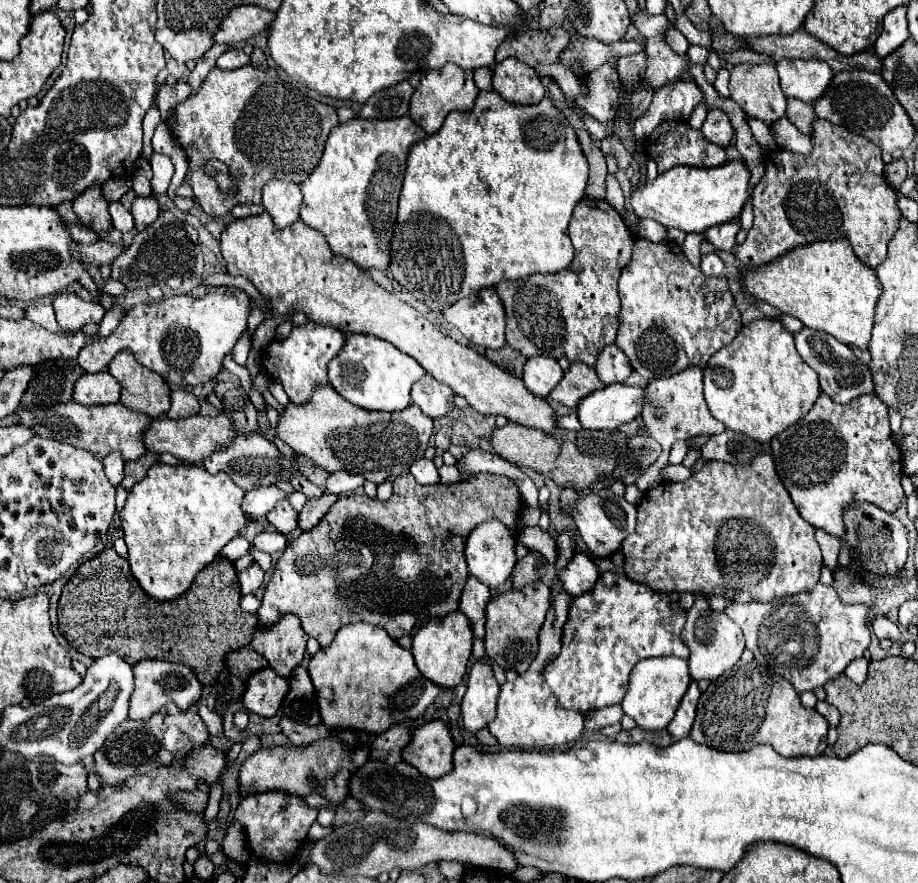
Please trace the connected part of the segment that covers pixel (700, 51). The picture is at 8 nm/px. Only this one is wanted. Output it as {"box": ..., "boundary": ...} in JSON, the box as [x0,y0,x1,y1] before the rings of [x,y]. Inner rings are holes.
{"box":[688,46,708,66],"boundary":[[[690,46],[688,48],[688,62],[692,64],[692,66],[696,66],[696,64],[700,64],[700,66],[706,66],[708,62],[708,50],[706,48],[698,48],[698,46]]]}

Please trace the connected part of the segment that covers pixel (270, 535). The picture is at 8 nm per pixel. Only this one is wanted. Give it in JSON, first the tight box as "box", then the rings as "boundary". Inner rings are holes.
{"box":[252,532,288,554],"boundary":[[[262,532],[262,534],[258,534],[258,536],[254,538],[252,544],[254,544],[258,550],[262,550],[262,552],[274,554],[274,552],[280,552],[280,550],[286,548],[288,538],[286,538],[284,534],[280,534],[280,532]]]}

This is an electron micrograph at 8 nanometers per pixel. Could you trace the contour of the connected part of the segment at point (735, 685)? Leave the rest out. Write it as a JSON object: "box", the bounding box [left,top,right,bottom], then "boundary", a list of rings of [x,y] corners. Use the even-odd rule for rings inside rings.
{"box":[690,660,828,756],"boundary":[[[756,660],[738,662],[732,670],[724,672],[718,680],[710,684],[708,690],[702,692],[696,708],[696,720],[690,732],[692,740],[706,744],[714,750],[742,752],[758,744],[770,744],[782,756],[820,756],[828,746],[826,734],[828,734],[826,718],[818,714],[814,708],[804,708],[792,684],[778,674],[768,674],[768,668],[760,666]]]}

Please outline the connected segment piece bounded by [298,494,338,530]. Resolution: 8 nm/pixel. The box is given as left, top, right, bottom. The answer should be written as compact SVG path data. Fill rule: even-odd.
M324 494L316 500L308 500L300 512L300 518L298 518L298 524L302 530L312 530L320 520L322 516L332 508L332 504L338 500L338 496L334 494Z

